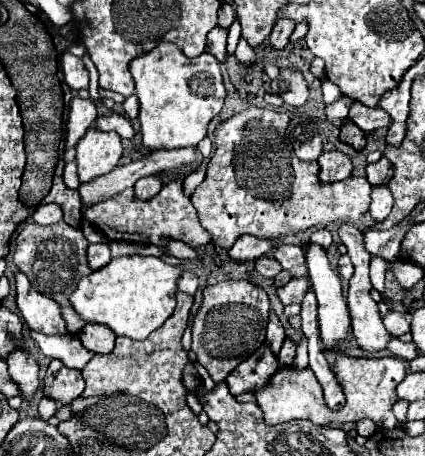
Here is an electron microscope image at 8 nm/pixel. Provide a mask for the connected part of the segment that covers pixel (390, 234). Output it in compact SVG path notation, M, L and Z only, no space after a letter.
M404 220L386 232L368 230L364 232L364 248L372 256L380 256L386 262L396 262L400 258L400 246L402 246L406 232L408 228L404 226Z

